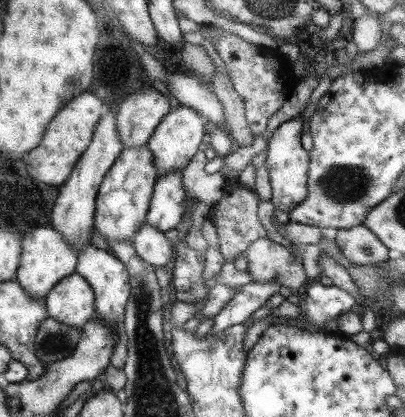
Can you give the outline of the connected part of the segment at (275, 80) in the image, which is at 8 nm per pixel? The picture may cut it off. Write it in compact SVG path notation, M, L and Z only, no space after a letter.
M222 30L216 37L214 50L218 58L224 63L224 68L233 90L243 103L244 116L254 138L264 131L268 118L278 111L291 90L298 82L293 74L292 66L287 58L277 51L252 44L248 44L238 36L231 35Z

